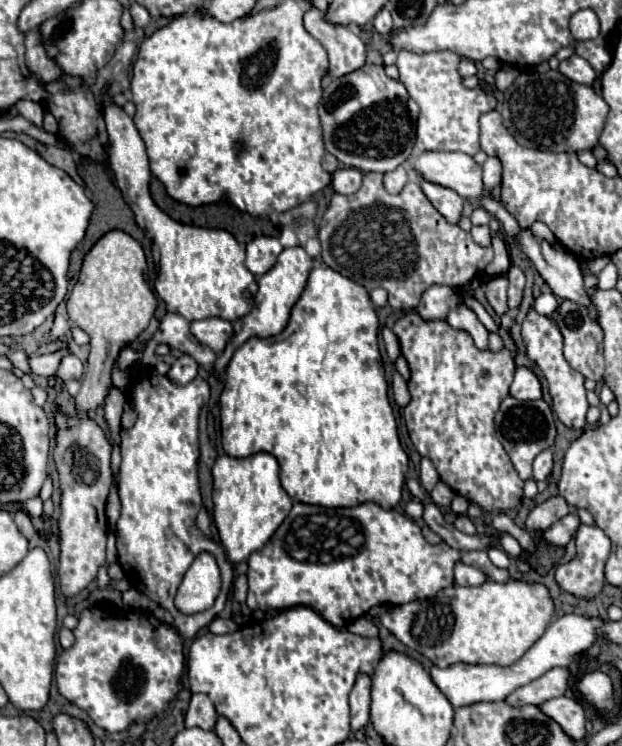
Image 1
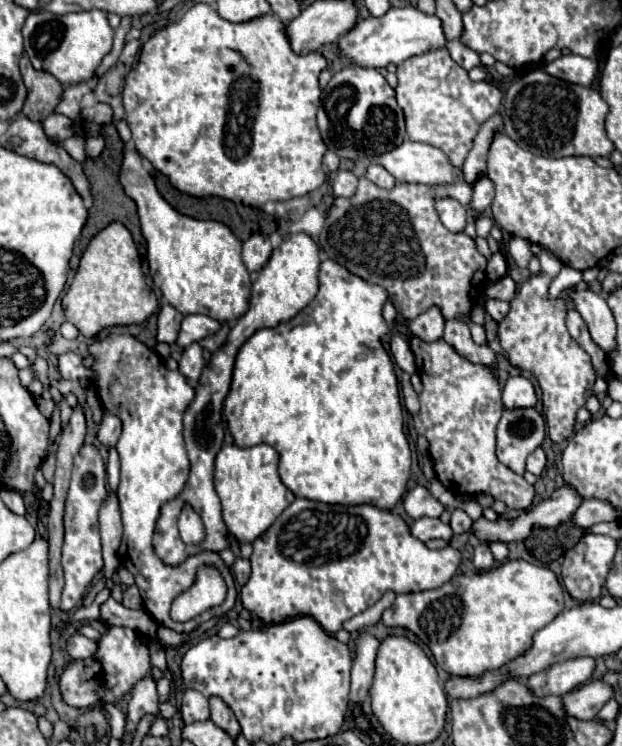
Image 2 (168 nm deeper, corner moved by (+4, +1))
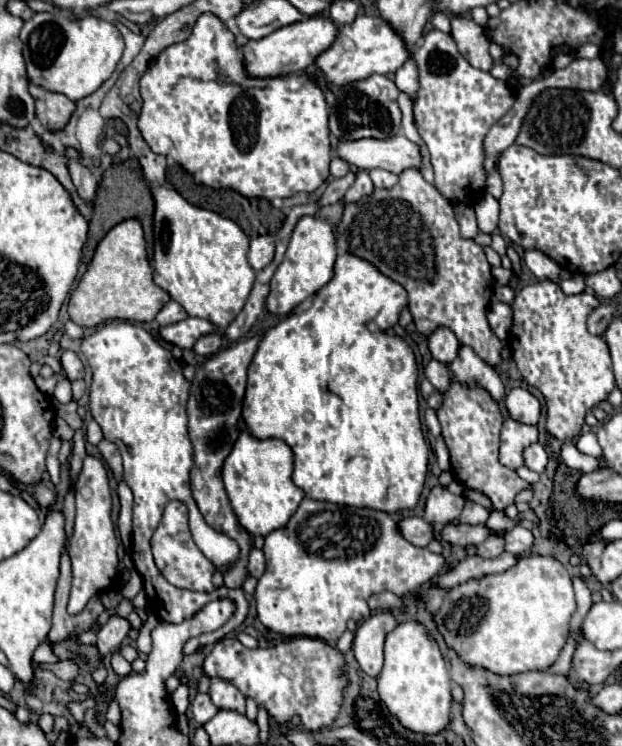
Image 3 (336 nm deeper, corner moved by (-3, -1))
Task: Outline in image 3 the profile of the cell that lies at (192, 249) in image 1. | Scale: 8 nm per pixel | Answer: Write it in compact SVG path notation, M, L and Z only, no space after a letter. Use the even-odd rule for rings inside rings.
M151 185L151 191L155 197L155 283L191 317L207 319L225 331L243 309L255 281L255 271L247 263L249 237L235 221L191 205L173 189Z

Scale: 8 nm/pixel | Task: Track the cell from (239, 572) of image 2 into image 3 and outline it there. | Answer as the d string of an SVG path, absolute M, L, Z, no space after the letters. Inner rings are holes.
M255 547L251 549L247 569L249 569L249 573L251 573L253 577L261 577L261 575L263 575L263 571L265 571L265 555L263 555L261 549L255 549Z

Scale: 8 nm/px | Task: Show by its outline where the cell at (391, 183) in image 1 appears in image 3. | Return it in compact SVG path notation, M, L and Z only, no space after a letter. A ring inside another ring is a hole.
M371 169L369 175L371 175L375 187L383 187L383 189L395 187L395 183L399 181L399 175L395 175L391 171L385 171L385 169Z

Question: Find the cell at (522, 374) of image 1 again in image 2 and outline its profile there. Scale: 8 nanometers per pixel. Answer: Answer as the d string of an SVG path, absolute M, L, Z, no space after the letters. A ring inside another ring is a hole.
M514 375L508 377L502 389L502 401L506 409L514 409L514 407L534 407L538 399L532 383L522 375Z

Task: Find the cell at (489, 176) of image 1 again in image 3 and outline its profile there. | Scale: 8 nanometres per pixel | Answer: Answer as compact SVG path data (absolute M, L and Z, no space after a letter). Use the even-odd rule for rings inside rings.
M485 193L475 205L473 205L475 213L477 213L477 225L481 233L493 235L497 231L497 221L499 221L499 201Z

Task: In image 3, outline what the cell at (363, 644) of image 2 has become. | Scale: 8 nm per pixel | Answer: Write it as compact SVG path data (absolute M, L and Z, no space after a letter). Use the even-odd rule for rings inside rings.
M377 611L371 613L365 621L359 623L353 639L355 659L359 661L361 669L377 677L383 667L383 643L387 633L397 625L395 615L391 611Z

